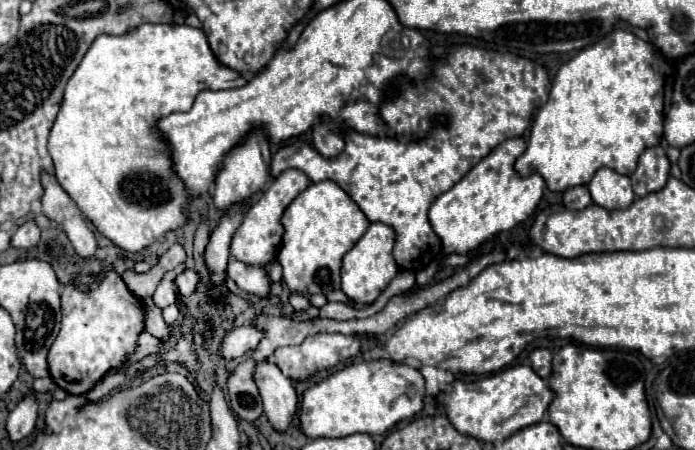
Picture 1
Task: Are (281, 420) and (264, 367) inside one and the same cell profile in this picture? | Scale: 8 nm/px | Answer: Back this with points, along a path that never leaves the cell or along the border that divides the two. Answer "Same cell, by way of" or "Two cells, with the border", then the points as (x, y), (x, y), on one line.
Same cell, by way of (281, 401), (281, 385)

